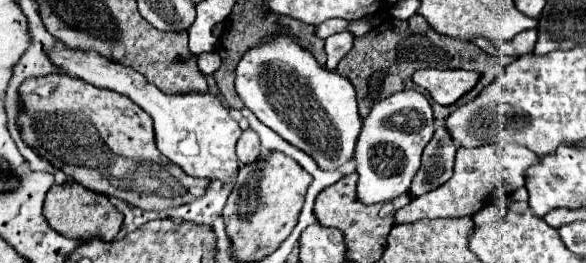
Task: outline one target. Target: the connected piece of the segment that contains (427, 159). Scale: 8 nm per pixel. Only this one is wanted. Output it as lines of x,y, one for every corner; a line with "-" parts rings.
439,126
431,138
431,142
423,150
421,168
413,178
411,184
411,196
421,196
429,190
435,190
443,182
447,182
453,176
455,166
455,152
457,146
453,144
453,138
445,126

